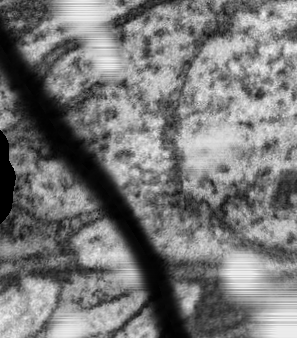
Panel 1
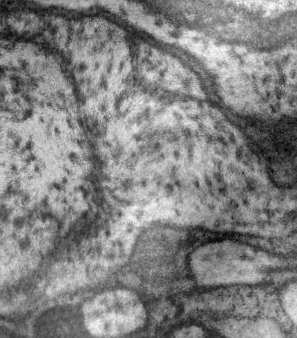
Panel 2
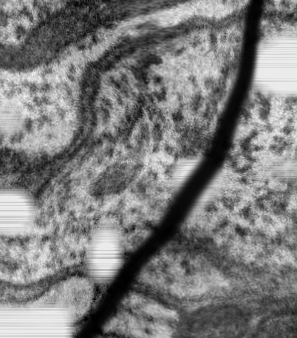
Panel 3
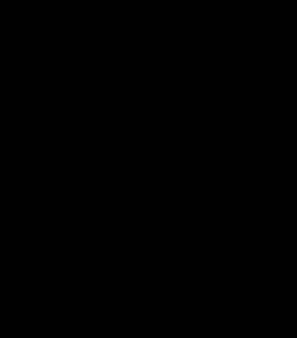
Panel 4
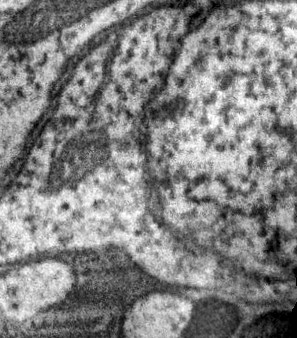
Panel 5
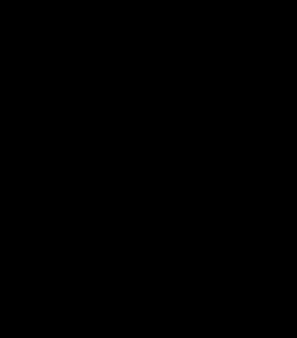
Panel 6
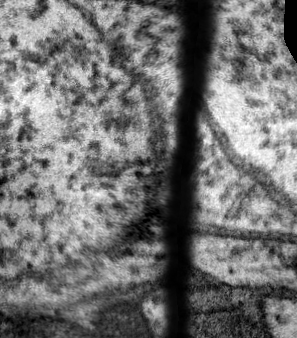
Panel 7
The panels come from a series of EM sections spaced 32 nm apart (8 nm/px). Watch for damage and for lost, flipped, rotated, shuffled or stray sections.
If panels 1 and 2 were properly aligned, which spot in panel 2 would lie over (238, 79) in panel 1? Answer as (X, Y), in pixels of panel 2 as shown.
(34, 104)

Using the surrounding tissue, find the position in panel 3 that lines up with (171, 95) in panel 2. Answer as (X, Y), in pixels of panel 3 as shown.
(121, 128)

